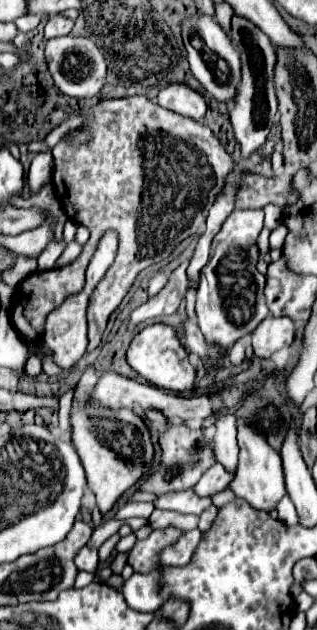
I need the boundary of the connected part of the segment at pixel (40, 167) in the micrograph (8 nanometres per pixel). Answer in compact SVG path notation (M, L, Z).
M37 154L33 158L29 172L27 172L27 184L29 184L31 196L37 194L51 180L51 170L53 170L51 166L53 166L51 154Z

